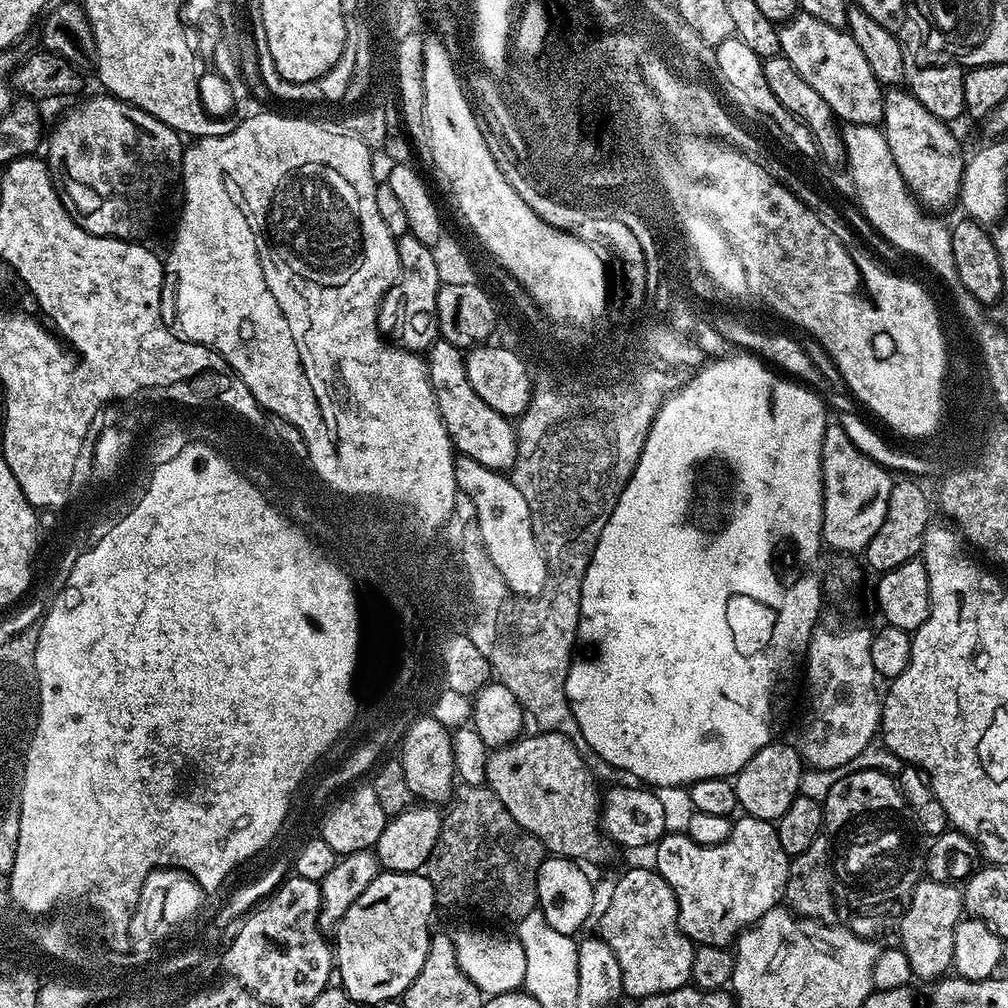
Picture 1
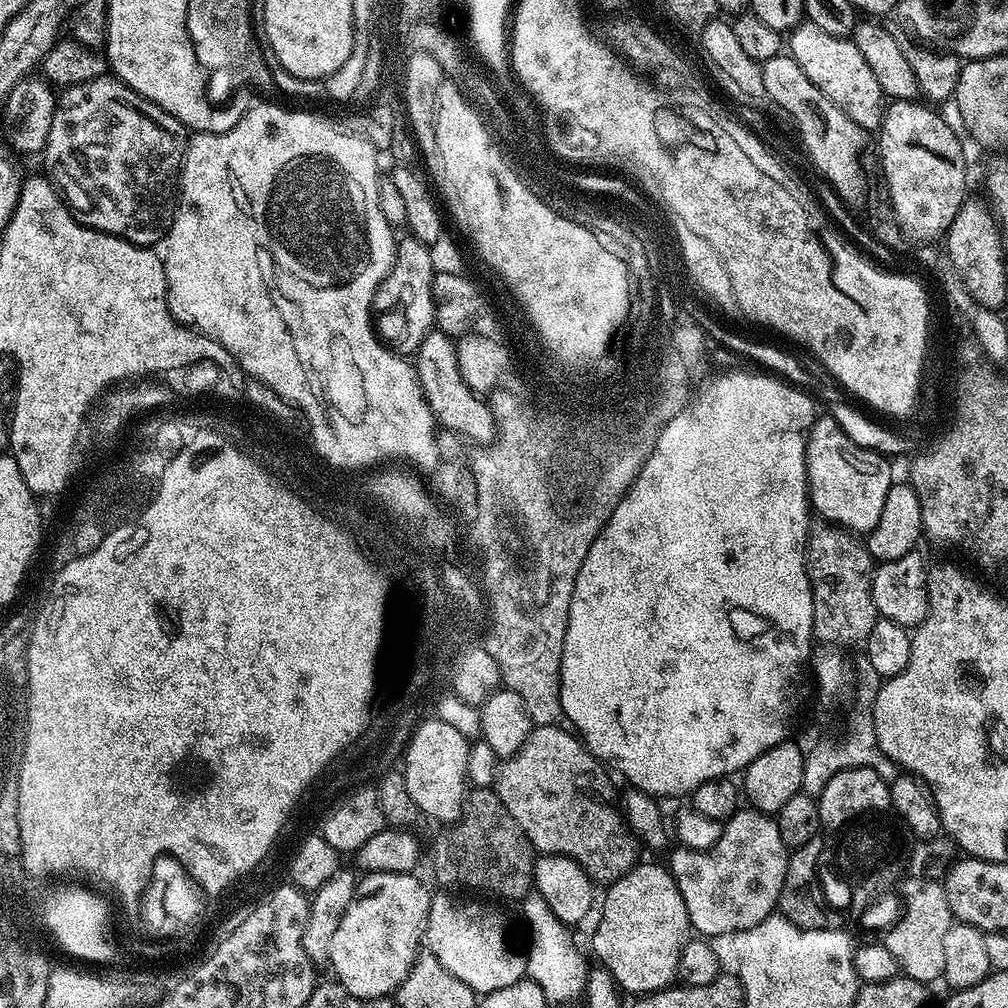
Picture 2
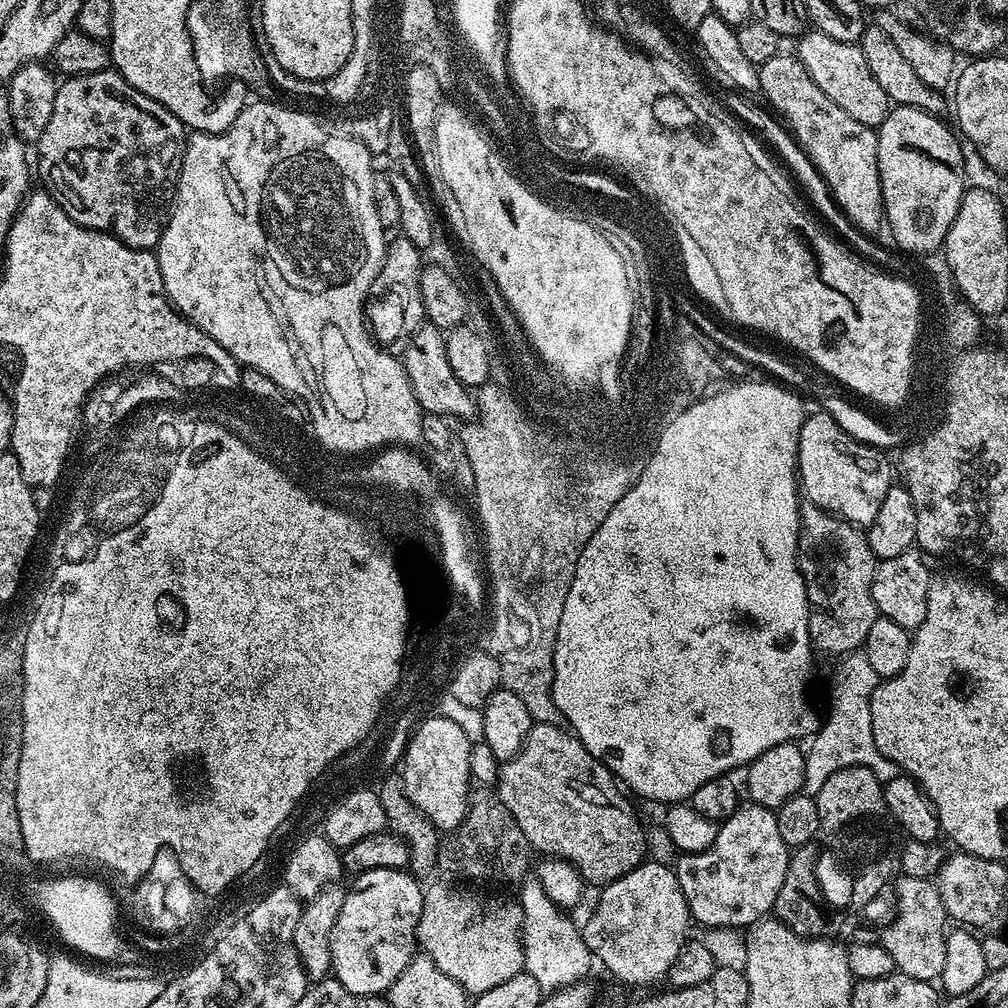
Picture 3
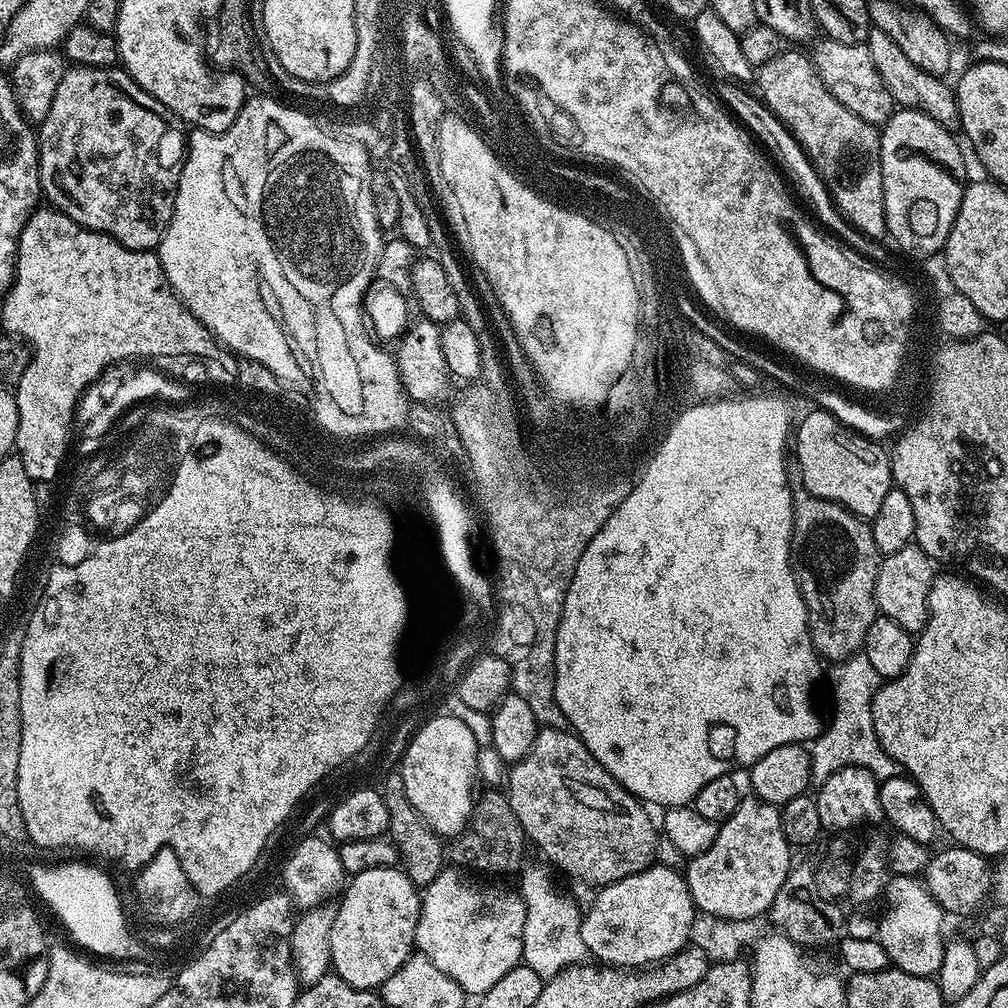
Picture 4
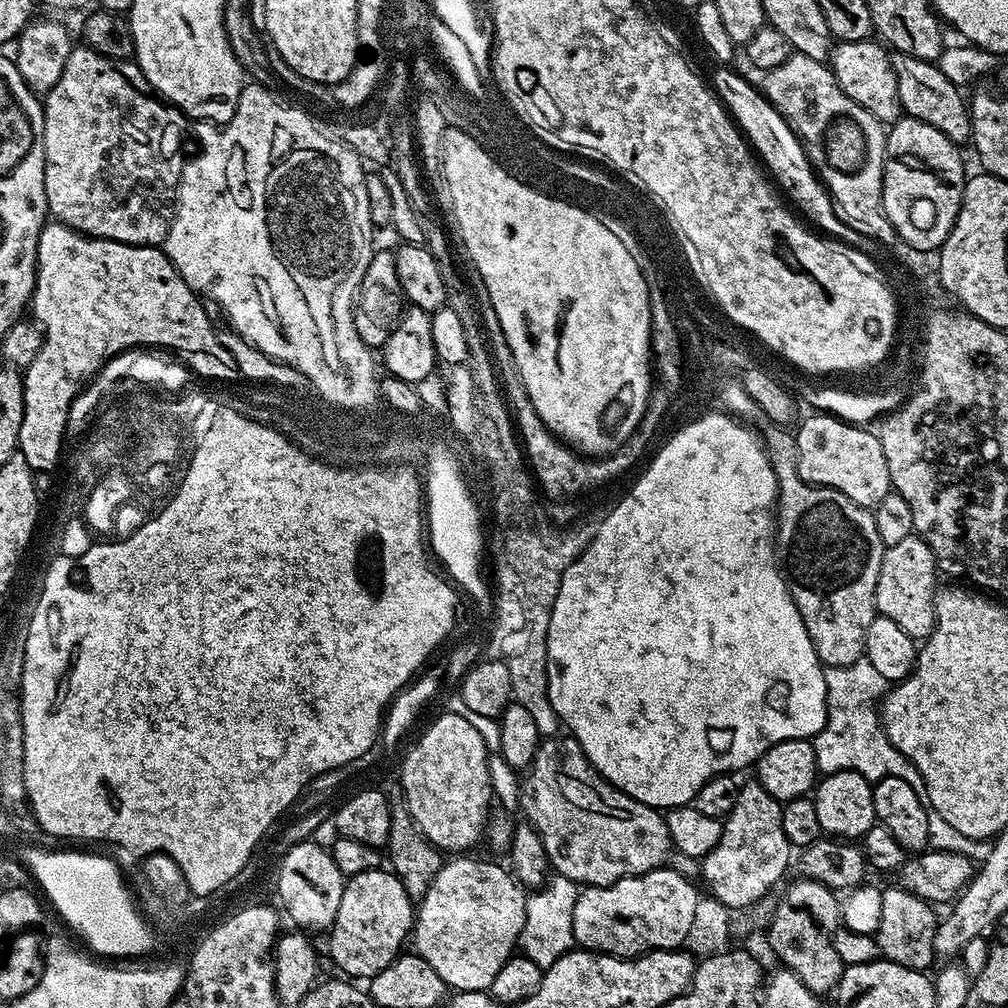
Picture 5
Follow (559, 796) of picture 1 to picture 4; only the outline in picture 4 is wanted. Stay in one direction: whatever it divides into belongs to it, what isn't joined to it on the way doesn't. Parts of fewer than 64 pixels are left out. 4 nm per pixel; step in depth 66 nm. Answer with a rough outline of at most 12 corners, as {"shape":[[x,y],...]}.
{"shape":[[541,727],[506,795],[586,884],[653,867],[657,821],[580,737]]}

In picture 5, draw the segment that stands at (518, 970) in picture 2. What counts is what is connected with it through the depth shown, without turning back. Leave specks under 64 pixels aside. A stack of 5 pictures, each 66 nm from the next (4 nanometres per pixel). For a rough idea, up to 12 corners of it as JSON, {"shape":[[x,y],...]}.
{"shape":[[488,860],[445,861],[417,955],[481,992],[515,953],[527,893]]}

